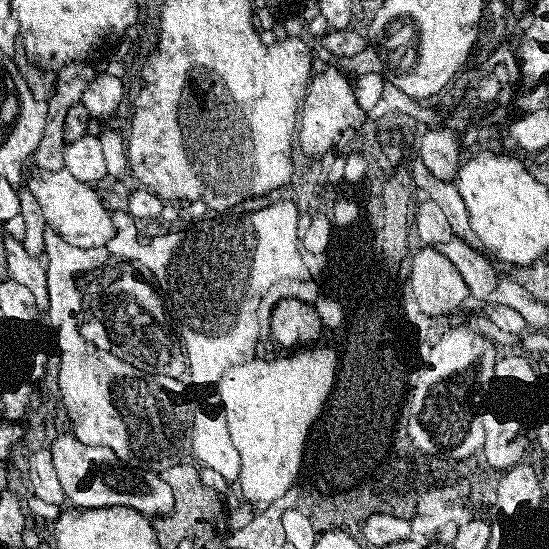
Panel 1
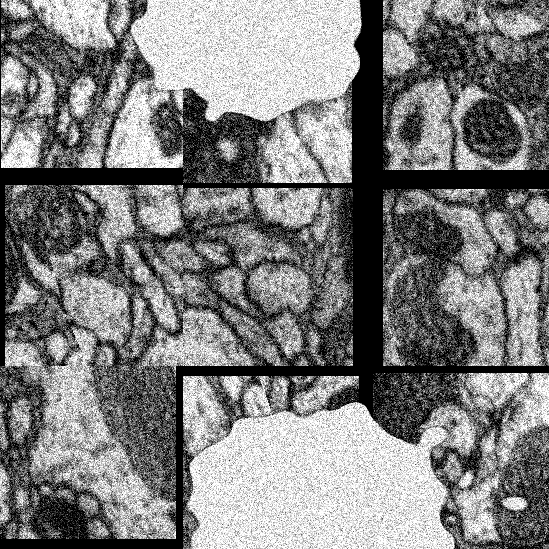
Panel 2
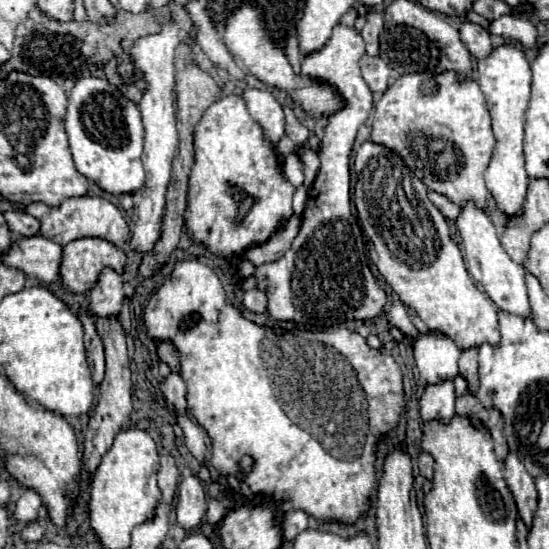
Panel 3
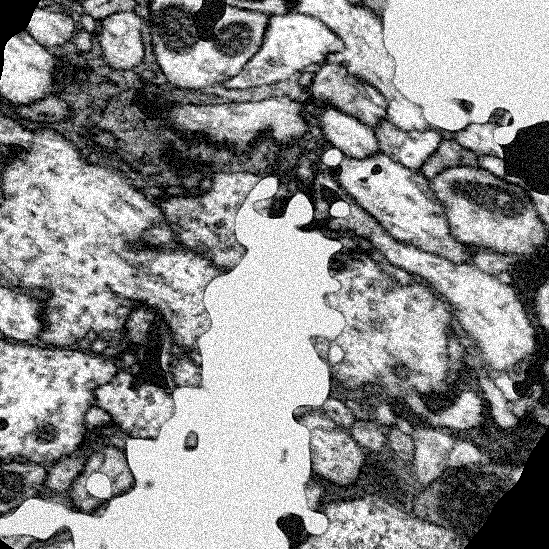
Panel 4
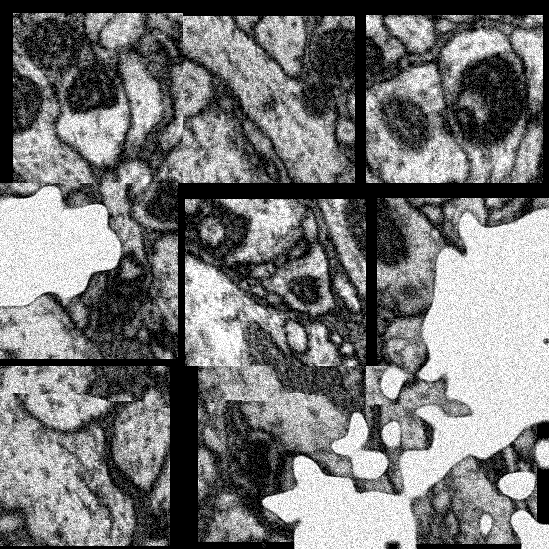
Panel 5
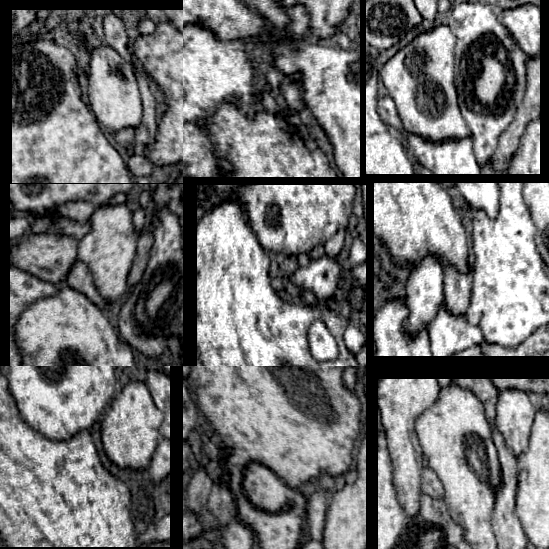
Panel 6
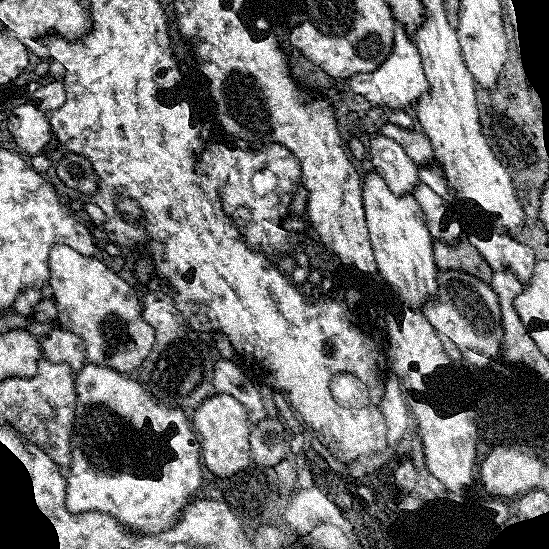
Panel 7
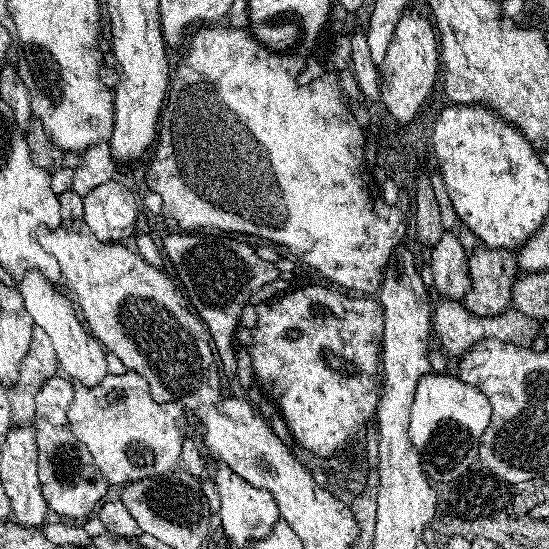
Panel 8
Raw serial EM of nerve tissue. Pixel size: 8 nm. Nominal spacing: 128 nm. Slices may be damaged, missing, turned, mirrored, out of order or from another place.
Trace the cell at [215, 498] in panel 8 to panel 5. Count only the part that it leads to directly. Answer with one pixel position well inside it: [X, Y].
[409, 268]

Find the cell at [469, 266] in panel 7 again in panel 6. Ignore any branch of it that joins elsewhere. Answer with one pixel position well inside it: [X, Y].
[483, 389]

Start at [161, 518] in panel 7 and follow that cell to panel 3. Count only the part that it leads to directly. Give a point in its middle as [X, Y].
[42, 343]

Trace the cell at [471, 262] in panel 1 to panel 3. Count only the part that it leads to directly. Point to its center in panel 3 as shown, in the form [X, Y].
[36, 256]

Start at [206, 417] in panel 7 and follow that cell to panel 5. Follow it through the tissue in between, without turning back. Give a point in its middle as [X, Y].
[144, 431]

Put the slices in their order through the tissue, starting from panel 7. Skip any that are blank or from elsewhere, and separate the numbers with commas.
7, 4, 6, 5, 8, 3, 2, 1

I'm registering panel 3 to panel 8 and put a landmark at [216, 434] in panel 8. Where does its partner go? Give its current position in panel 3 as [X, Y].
[356, 105]

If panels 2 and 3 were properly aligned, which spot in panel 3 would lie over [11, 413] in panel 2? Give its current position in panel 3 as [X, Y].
[200, 441]

